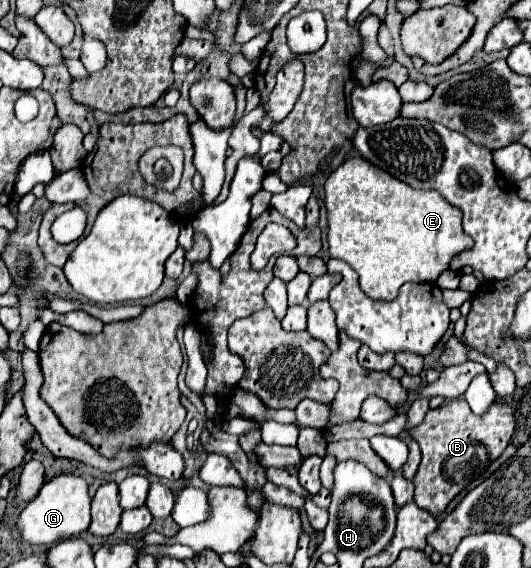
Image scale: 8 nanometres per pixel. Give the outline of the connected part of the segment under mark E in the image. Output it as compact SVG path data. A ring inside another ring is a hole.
M347 158L325 182L325 206L329 220L329 254L345 260L359 274L361 290L375 300L393 300L407 282L435 282L451 260L471 248L471 238L461 228L461 212L435 190L415 190L395 180L385 170L373 168L365 158Z

